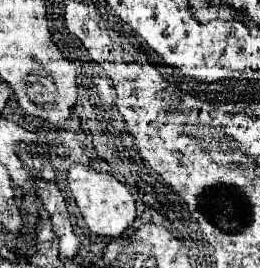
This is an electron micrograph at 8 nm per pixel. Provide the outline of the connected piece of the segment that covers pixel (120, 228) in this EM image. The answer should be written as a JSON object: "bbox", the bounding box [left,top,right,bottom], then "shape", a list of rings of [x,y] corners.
{"bbox":[68,164,136,236],"shape":[[[72,164],[68,168],[68,184],[72,190],[72,196],[86,220],[86,226],[90,232],[100,236],[120,236],[136,218],[136,202],[126,186],[114,176],[104,176],[104,172],[98,172],[94,168]]]}

